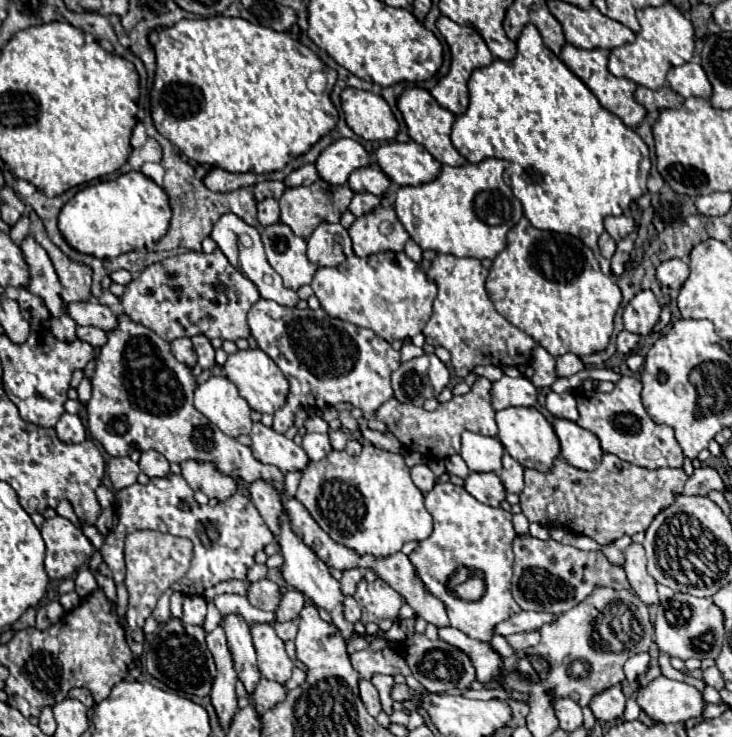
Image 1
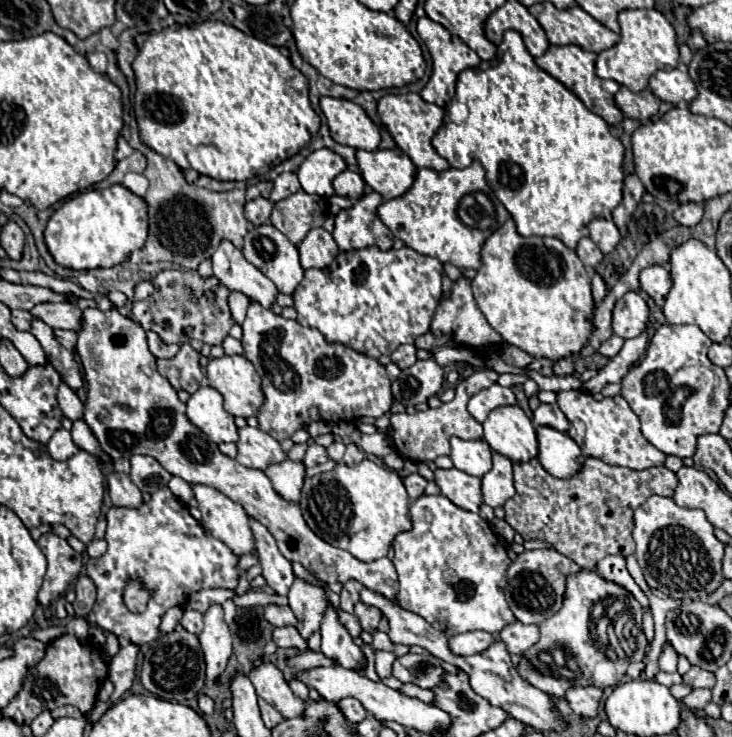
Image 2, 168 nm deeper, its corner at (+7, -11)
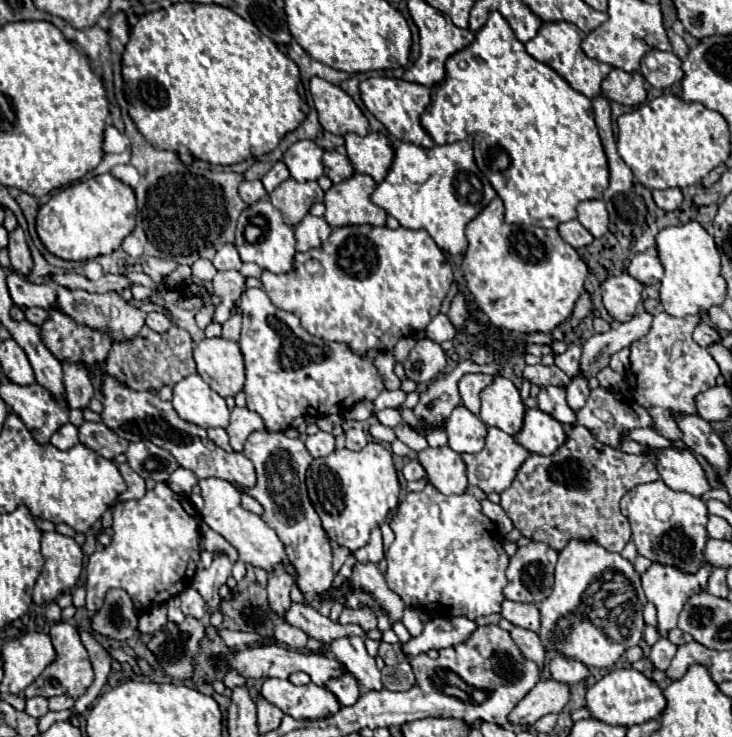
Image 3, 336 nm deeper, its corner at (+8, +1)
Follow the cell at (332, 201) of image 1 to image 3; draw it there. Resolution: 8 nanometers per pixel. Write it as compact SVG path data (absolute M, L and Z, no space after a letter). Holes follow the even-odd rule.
M289 178L269 194L269 200L283 214L285 224L297 226L311 204L323 202L323 190L317 182L297 182Z

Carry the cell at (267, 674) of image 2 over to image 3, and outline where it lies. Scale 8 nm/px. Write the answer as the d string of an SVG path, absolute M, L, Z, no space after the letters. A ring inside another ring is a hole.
M265 680L261 696L295 720L323 720L339 712L341 704L327 688L313 682L295 686L289 680Z

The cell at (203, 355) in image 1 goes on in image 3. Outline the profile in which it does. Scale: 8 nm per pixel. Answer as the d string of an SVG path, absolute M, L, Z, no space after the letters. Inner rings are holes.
M173 324L169 332L159 334L143 326L133 340L113 342L113 348L109 350L109 358L105 364L105 372L131 390L147 390L157 394L163 386L173 386L181 378L195 372L195 362L191 352L193 352L193 340L189 332L185 332L183 328Z

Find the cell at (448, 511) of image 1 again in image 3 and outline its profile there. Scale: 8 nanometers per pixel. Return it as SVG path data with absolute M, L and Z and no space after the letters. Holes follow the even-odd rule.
M427 484L421 492L409 492L405 500L399 504L397 512L389 522L395 532L395 542L387 554L387 584L389 588L401 596L407 606L413 606L429 616L465 616L479 618L487 614L501 612L501 602L505 600L503 588L507 584L505 570L509 564L509 556L503 550L503 538L495 526L483 512L481 504L469 492L445 496L435 486Z

